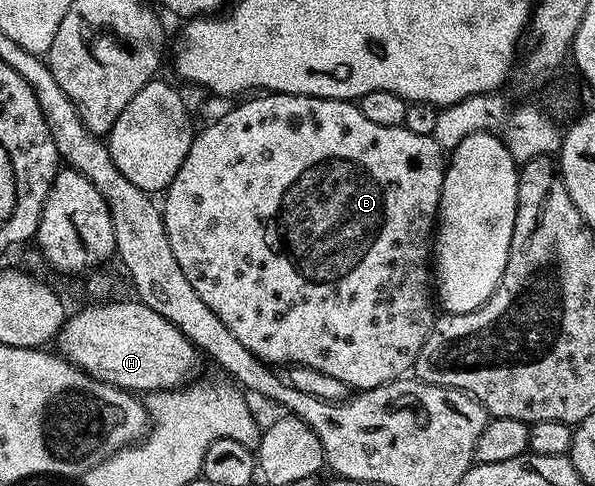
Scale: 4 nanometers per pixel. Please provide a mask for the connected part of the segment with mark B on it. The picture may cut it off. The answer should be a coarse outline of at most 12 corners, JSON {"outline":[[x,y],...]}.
{"outline":[[257,96],[164,189],[253,356],[353,390],[433,329],[447,163]]}

